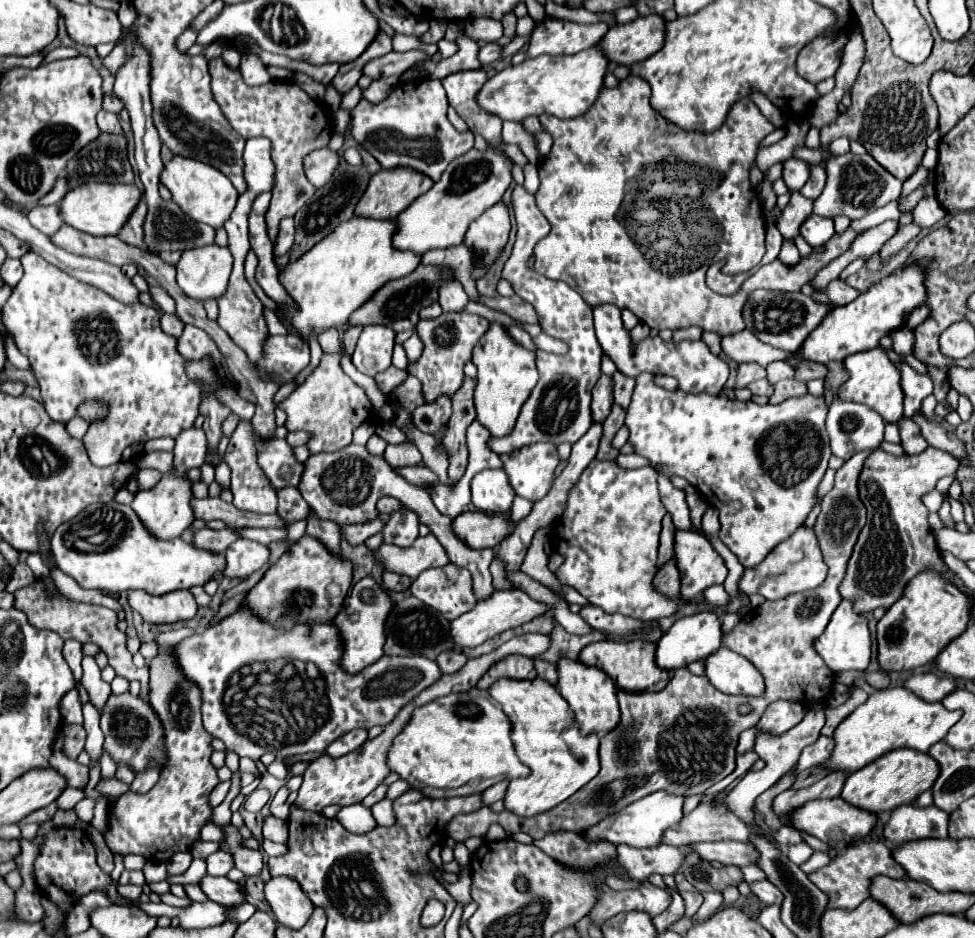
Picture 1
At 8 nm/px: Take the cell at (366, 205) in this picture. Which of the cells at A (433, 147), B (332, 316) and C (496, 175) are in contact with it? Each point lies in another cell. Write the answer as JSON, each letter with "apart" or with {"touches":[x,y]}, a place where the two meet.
{"A":{"touches":[411,169]},"B":{"touches":[374,218]},"C":{"touches":[415,199]}}

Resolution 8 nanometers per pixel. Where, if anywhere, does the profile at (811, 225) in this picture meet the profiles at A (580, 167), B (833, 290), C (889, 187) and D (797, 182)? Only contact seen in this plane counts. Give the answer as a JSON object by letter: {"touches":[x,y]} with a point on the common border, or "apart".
{"A":{"touches":[828,239]},"B":"apart","C":{"touches":[822,215]},"D":"apart"}

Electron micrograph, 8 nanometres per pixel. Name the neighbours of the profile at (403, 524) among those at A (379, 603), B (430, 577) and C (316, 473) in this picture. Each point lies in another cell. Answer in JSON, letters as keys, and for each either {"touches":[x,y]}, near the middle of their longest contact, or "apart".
{"A":"apart","B":"apart","C":{"touches":[414,510]}}

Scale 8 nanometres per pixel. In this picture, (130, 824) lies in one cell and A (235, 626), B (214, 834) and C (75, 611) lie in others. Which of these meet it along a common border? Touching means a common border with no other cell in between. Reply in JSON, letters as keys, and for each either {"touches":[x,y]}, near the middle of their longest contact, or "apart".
{"A":{"touches":[196,686]},"B":{"touches":[203,827]},"C":{"touches":[149,678]}}

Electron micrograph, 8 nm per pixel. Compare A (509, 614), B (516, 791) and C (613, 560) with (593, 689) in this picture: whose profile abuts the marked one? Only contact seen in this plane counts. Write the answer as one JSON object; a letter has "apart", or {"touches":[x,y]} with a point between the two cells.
{"A":"apart","B":{"touches":[573,714]},"C":"apart"}

